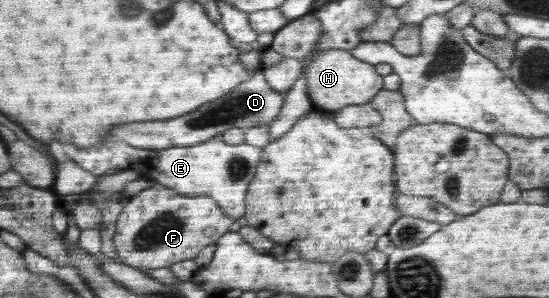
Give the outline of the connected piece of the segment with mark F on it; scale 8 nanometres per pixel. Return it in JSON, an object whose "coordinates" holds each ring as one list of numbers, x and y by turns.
{"coordinates":[[154,184,130,197,118,216,113,242,120,263,140,269,158,269,186,259,195,259,204,247,215,244,222,235,228,233,234,222,233,217,228,217,216,201,206,195,182,195,164,185]]}

